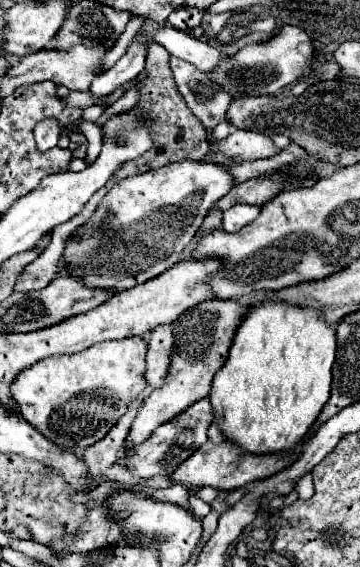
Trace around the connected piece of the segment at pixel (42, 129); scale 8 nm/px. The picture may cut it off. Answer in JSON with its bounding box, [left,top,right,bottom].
[35,118,59,152]

